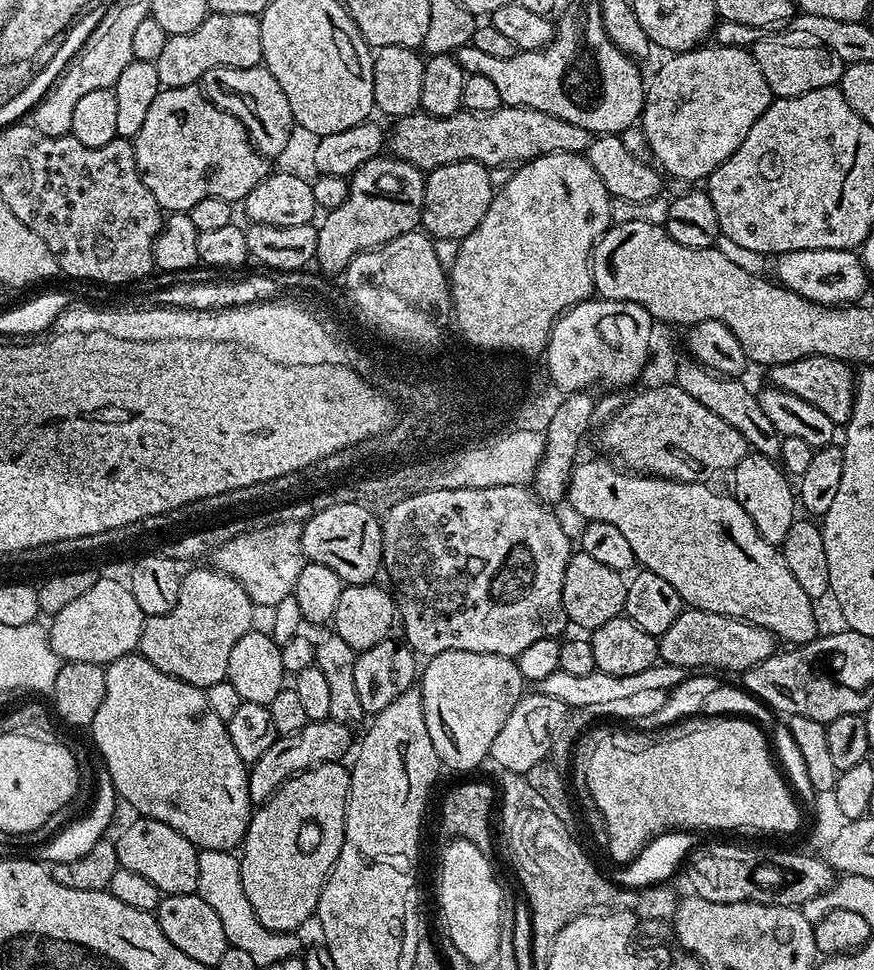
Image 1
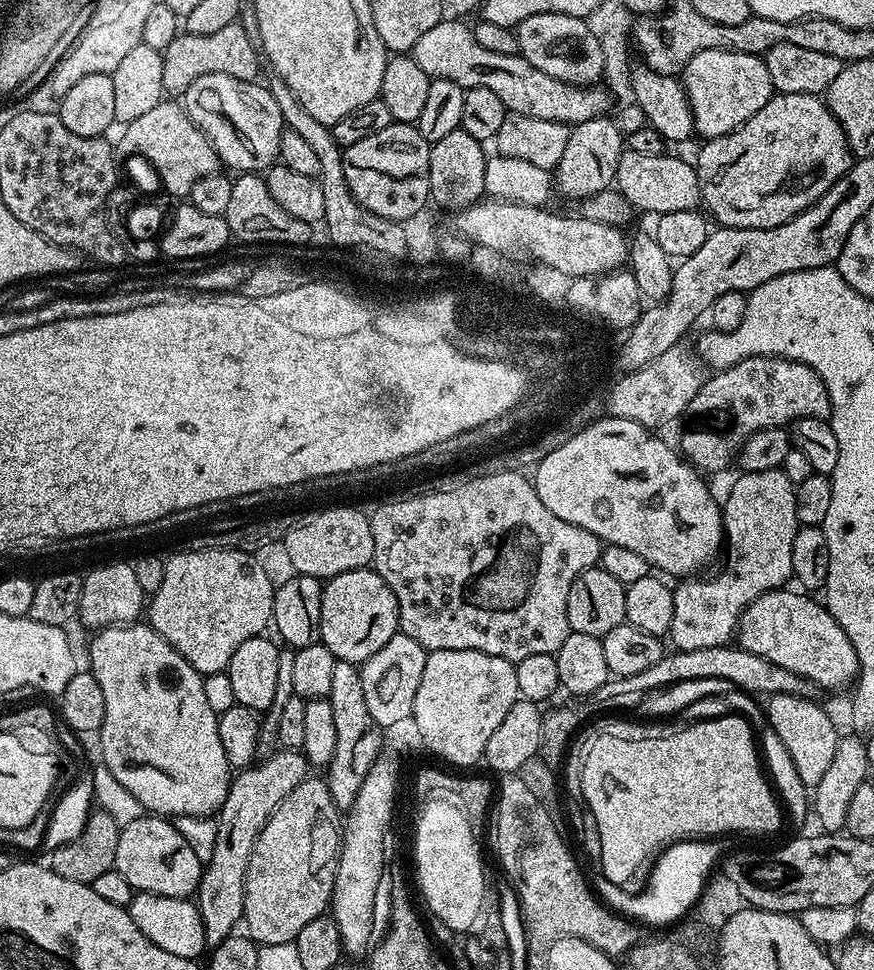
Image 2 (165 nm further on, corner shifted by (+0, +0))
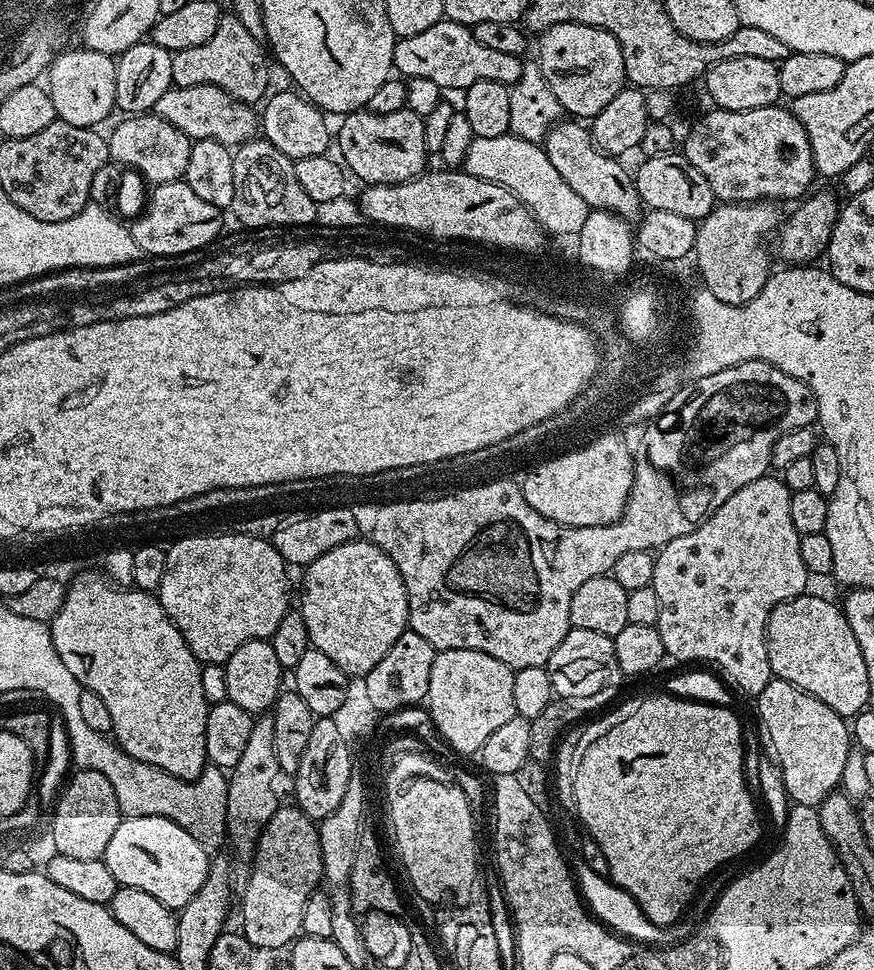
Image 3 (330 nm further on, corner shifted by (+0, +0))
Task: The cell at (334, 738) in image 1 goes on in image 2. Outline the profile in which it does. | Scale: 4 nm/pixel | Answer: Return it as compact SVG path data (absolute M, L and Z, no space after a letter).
M280 748L268 755L272 754L251 768L239 769L231 777L226 802L222 802L215 817L218 834L214 838L214 850L201 871L200 886L194 893L194 903L204 927L204 943L209 949L217 948L227 936L233 935L244 919L246 866L258 834L262 834L270 814L278 810L282 798L310 776L310 765L303 751Z

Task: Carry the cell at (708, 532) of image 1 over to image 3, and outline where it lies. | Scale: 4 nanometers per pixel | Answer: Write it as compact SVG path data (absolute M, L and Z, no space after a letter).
M597 435L593 444L564 452L540 464L522 480L526 502L540 516L558 522L568 530L590 530L594 526L612 525L624 512L632 483L636 477L634 452L616 436Z

